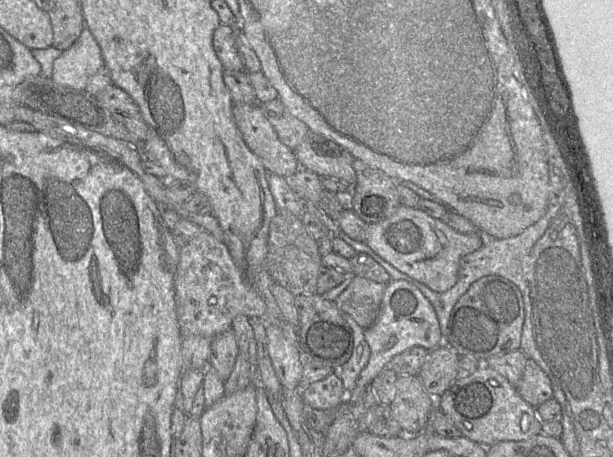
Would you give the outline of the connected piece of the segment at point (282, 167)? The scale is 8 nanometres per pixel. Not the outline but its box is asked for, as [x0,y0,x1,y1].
[232,103,300,177]

